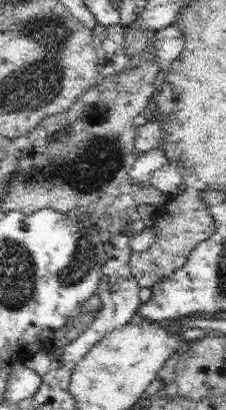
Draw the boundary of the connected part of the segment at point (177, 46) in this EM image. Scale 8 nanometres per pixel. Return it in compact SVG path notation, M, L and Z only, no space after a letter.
M177 23L155 32L151 50L161 70L166 72L183 51L185 43L183 34L184 32L177 27Z

